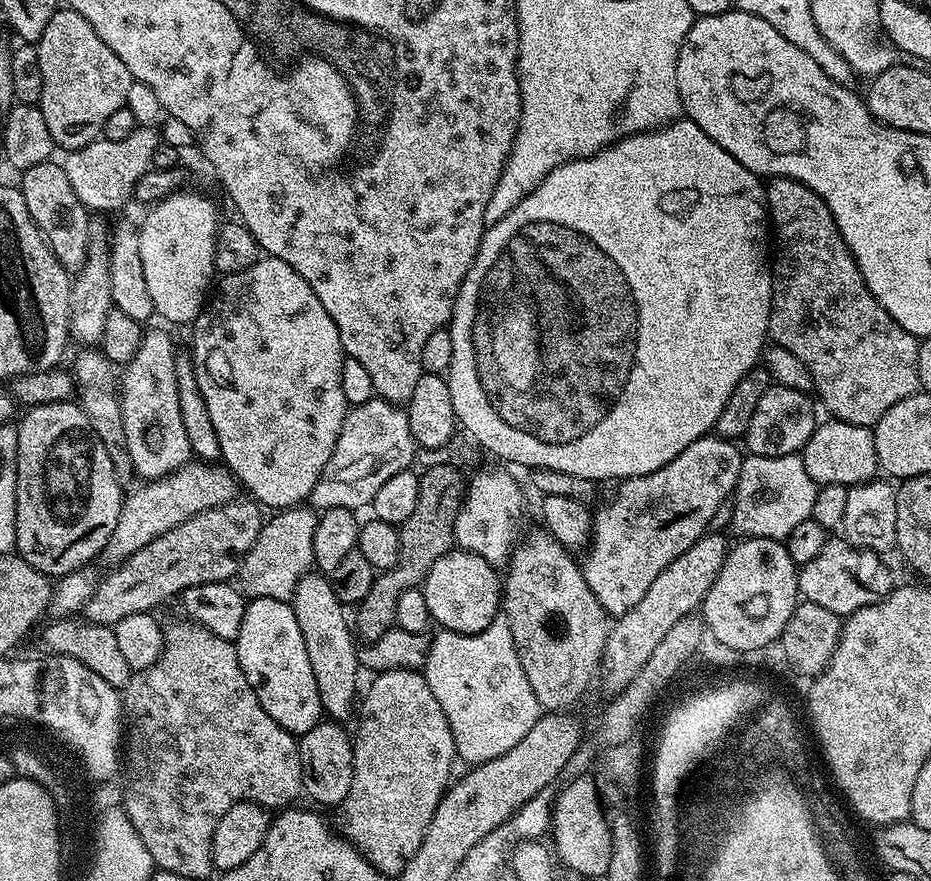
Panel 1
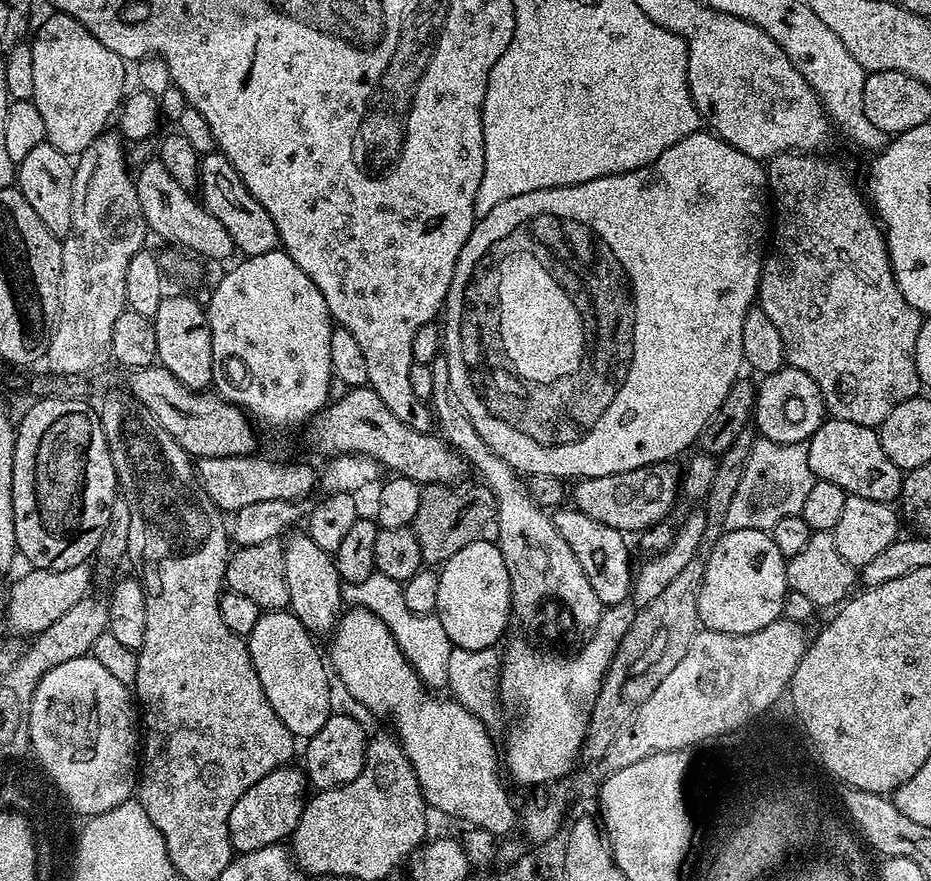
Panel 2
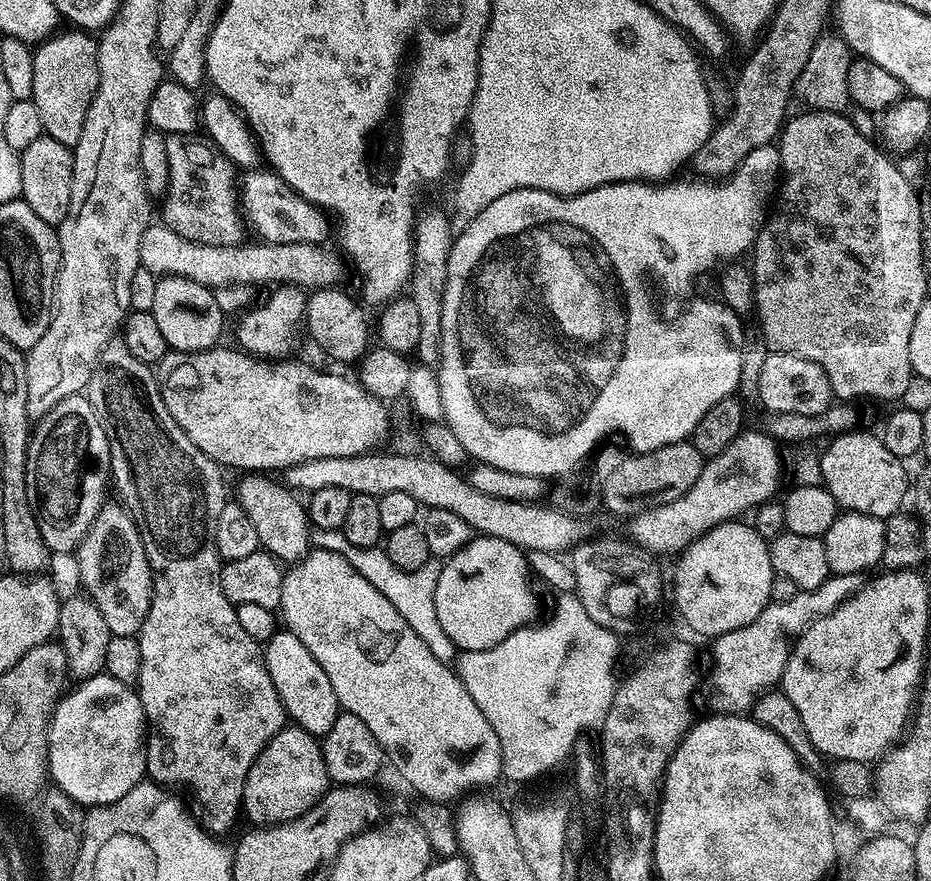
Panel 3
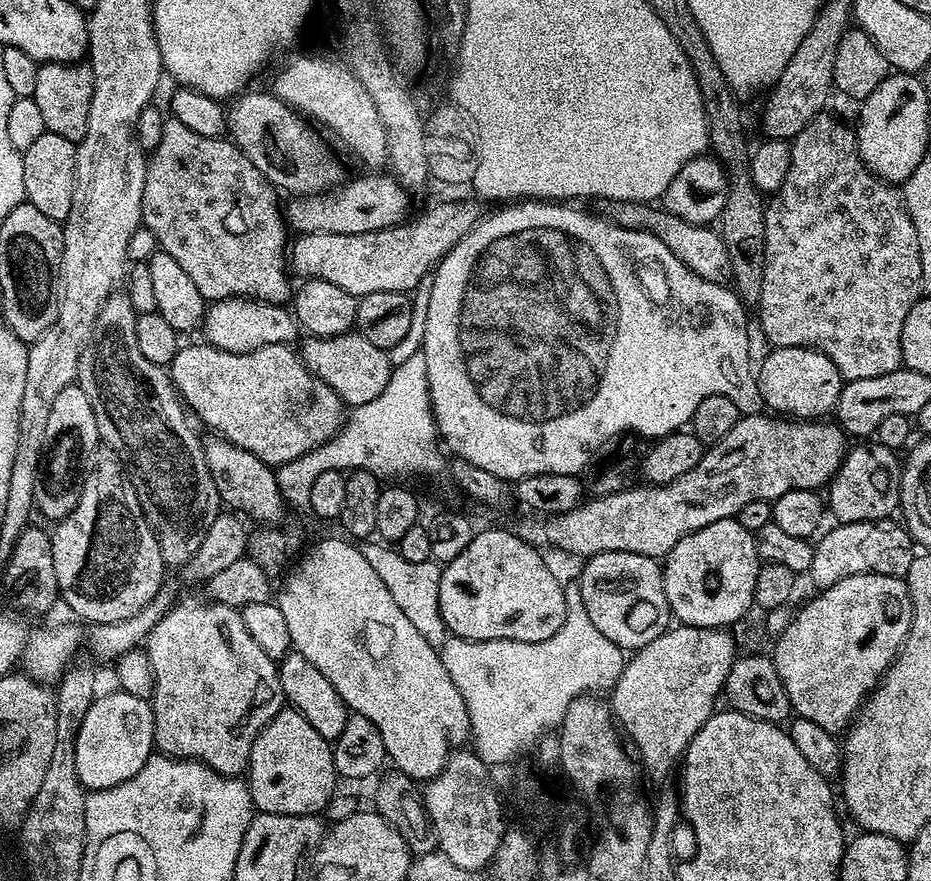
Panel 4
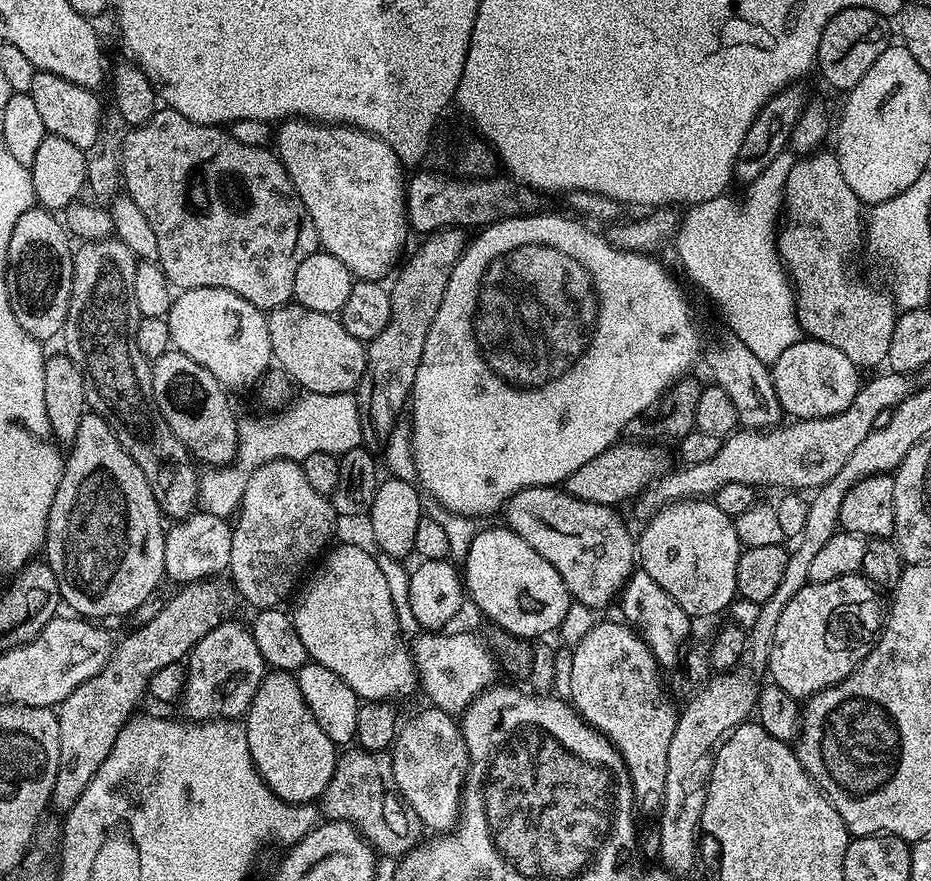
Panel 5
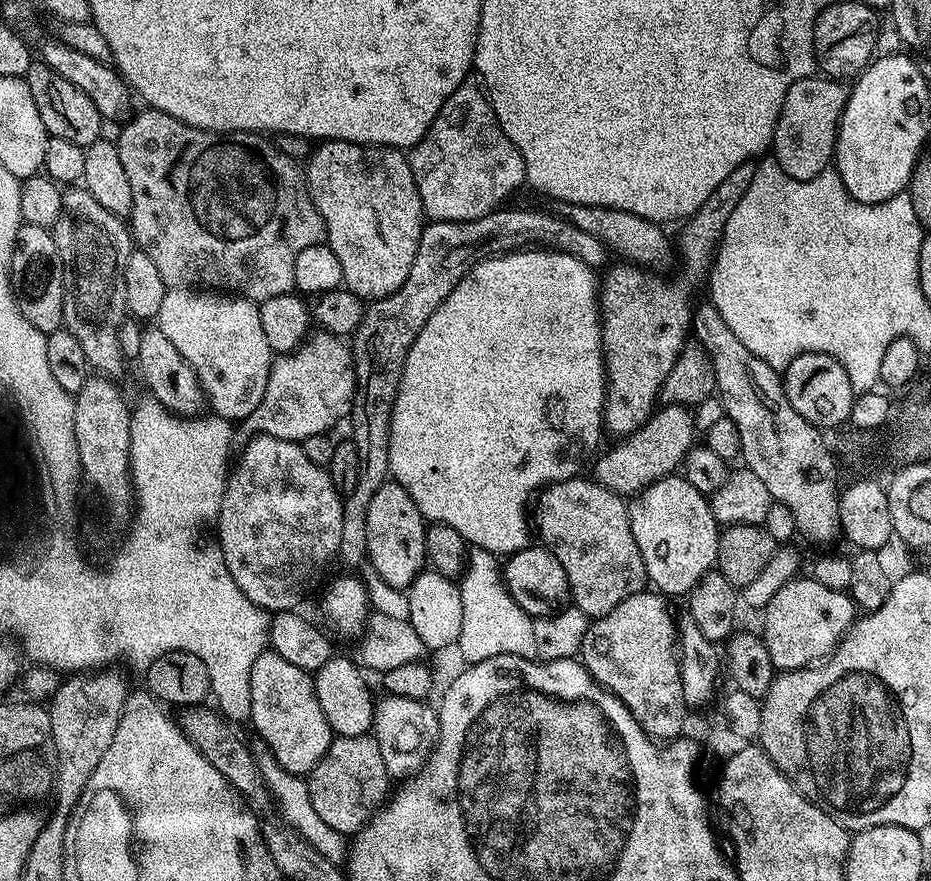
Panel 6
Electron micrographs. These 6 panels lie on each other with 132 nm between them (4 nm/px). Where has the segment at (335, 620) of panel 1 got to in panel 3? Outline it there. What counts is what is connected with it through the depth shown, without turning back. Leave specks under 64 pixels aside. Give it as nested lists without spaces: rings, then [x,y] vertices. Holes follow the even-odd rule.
[[[248,478],[240,488],[238,502],[250,514],[250,520],[254,522],[254,530],[258,530],[260,548],[281,562],[299,562],[310,551],[310,525],[308,522],[308,509],[305,501],[293,489],[283,483],[270,480],[272,478]]]

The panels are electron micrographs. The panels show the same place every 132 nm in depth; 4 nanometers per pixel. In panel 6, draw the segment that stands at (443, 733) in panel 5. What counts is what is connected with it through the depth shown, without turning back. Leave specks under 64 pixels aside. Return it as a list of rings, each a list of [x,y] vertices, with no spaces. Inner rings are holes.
[[[389,695],[377,703],[374,735],[378,750],[382,750],[382,762],[386,762],[389,777],[412,778],[433,756],[440,741],[440,717],[435,707],[427,708],[426,705],[424,700]]]

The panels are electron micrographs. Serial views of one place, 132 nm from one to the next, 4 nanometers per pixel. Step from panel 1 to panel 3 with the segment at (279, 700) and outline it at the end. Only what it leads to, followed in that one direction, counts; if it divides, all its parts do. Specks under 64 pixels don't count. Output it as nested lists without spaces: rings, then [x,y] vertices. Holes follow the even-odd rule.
[[[278,630],[263,645],[266,670],[270,670],[270,682],[278,690],[278,698],[284,704],[287,719],[297,728],[305,728],[311,736],[322,738],[334,726],[334,718],[341,714],[340,703],[326,678],[326,670],[318,666],[314,654],[302,646],[298,638],[287,630]]]

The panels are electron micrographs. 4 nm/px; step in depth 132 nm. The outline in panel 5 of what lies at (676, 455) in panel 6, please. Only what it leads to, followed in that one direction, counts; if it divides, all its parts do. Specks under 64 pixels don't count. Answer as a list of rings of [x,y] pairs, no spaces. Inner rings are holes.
[[[617,442],[613,444],[605,452],[598,454],[598,458],[590,458],[590,462],[586,462],[583,466],[578,466],[578,470],[574,470],[574,474],[570,474],[568,479],[564,481],[562,485],[563,491],[568,492],[574,498],[580,498],[582,502],[598,502],[609,506],[620,506],[623,500],[635,501],[641,493],[651,488],[661,476],[669,471],[668,452],[664,449],[667,447],[661,446],[656,442],[624,443]]]

